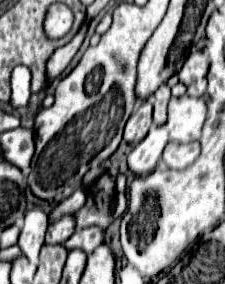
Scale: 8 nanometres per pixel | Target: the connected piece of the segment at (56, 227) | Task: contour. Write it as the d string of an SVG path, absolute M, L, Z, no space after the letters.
M63 216L61 220L53 222L47 230L47 238L45 244L63 244L73 232L75 232L75 220L71 220L71 216Z

